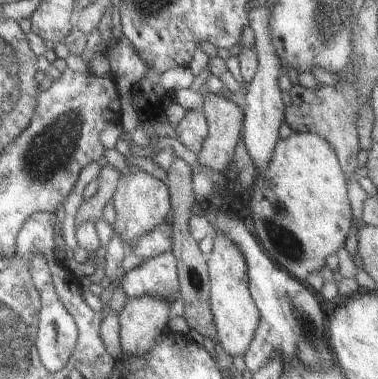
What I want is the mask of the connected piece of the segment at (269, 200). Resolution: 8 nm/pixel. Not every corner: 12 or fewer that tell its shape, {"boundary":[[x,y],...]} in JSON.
{"boundary":[[290,132],[249,207],[264,250],[296,279],[354,221],[336,152]]}

